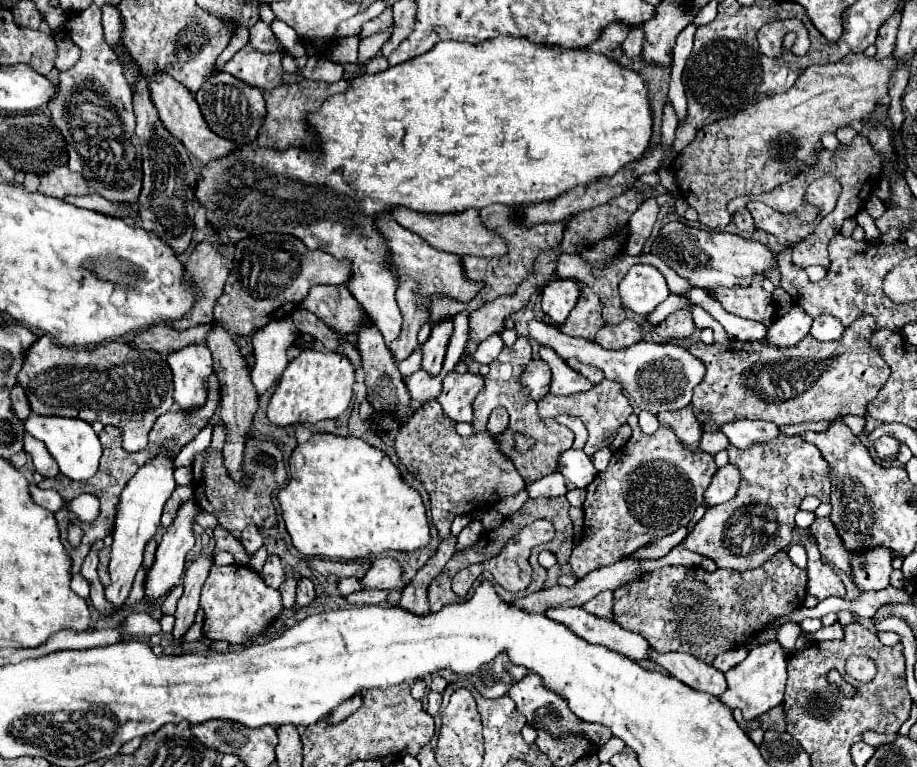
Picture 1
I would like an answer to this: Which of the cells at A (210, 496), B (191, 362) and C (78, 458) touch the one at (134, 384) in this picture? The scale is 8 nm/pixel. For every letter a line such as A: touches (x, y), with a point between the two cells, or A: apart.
A: apart
B: touches (172, 380)
C: touches (62, 416)

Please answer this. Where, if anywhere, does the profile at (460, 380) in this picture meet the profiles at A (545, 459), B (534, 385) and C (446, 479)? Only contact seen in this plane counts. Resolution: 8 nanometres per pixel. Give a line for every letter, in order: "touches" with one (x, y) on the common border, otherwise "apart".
A: touches (474, 400)
B: apart
C: touches (445, 413)

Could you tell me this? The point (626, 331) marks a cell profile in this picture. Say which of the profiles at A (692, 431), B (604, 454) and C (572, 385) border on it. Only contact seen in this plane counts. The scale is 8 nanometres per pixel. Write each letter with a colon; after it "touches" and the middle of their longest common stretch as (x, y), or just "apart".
A: apart
B: apart
C: apart

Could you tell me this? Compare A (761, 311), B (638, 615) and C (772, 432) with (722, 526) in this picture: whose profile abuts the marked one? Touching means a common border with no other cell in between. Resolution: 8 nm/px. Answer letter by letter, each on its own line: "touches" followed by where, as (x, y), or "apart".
A: apart
B: touches (752, 568)
C: touches (754, 444)

